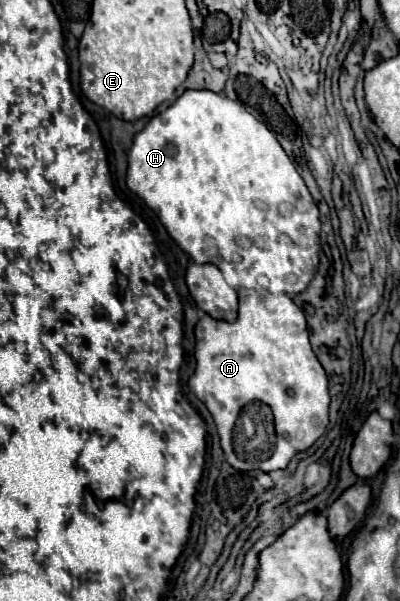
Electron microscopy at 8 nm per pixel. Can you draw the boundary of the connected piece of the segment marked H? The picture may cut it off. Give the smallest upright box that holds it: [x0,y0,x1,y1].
[127,89,319,295]

